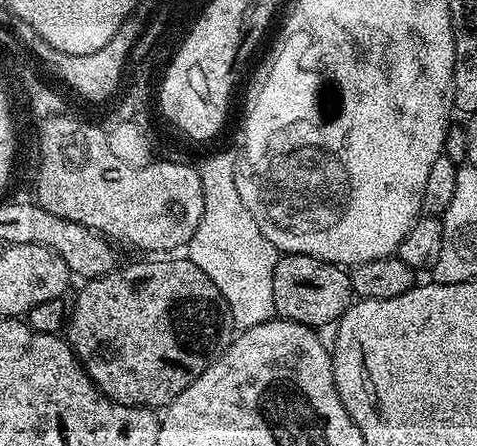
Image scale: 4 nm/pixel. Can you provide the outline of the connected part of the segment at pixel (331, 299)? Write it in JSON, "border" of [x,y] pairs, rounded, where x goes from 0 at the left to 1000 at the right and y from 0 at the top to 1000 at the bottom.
{"border":[[[591,570],[577,594],[572,673],[581,706],[658,738],[704,726],[715,704],[742,677],[740,643],[732,637],[732,608],[650,572]]]}

